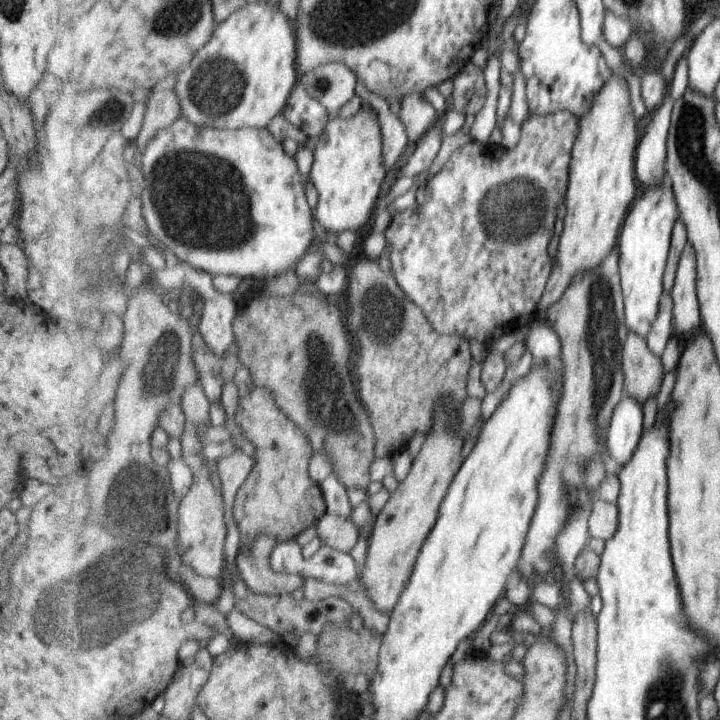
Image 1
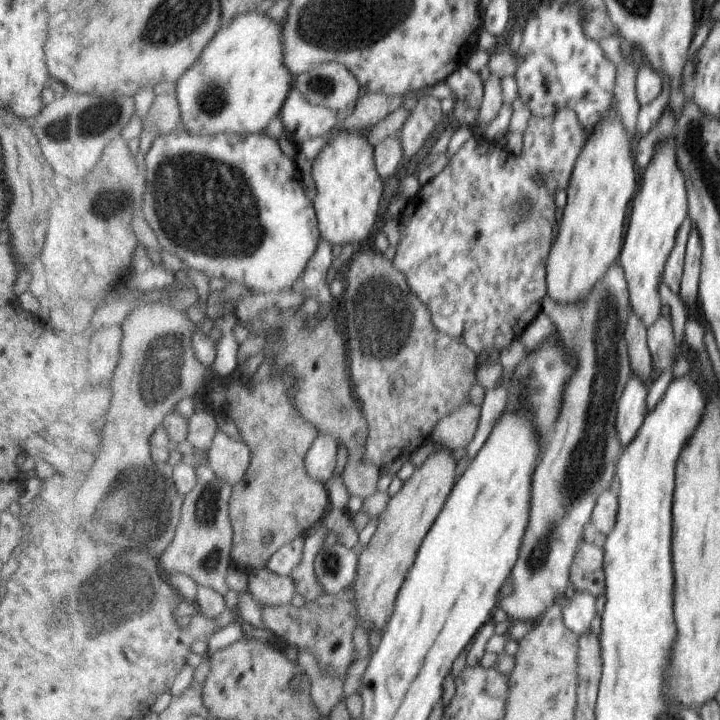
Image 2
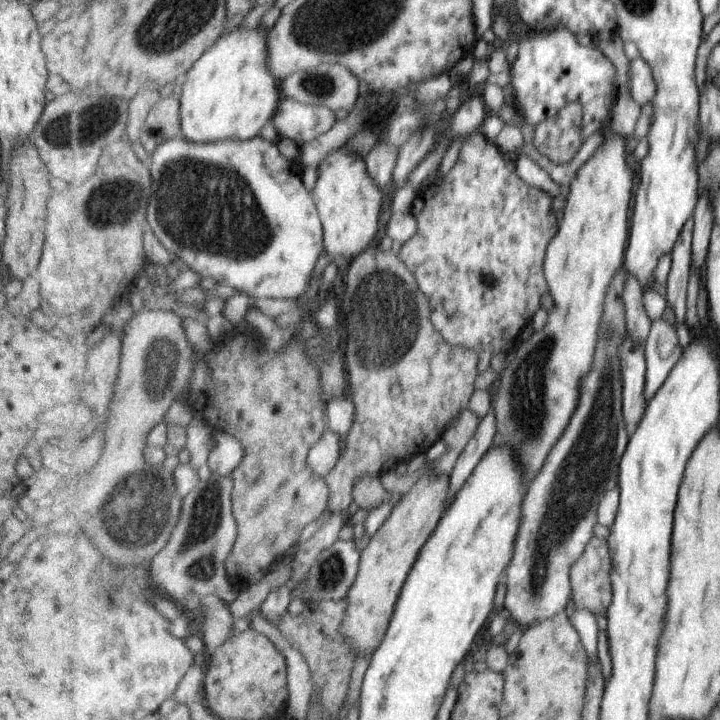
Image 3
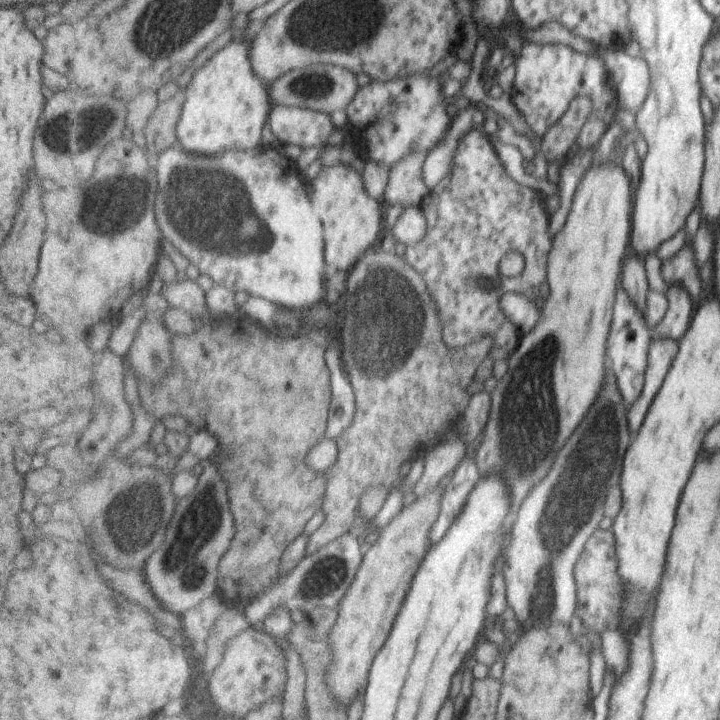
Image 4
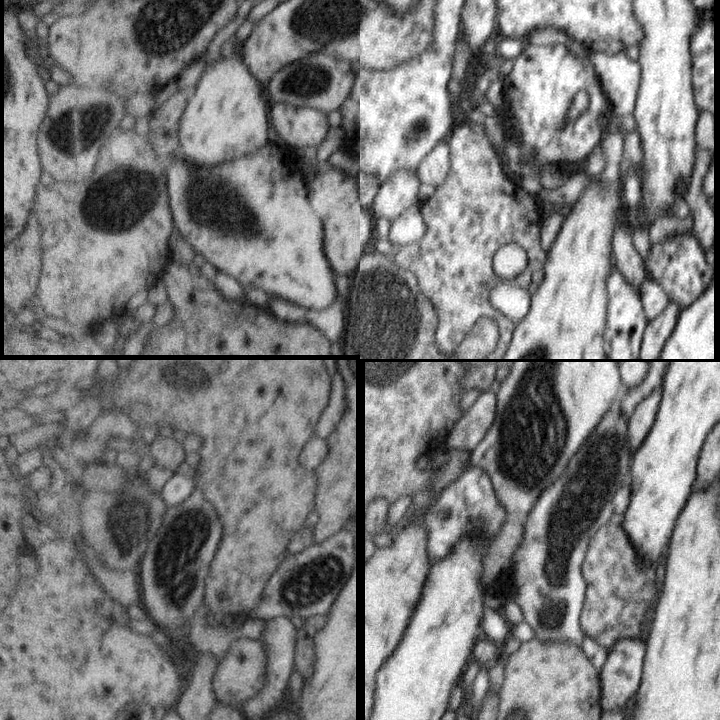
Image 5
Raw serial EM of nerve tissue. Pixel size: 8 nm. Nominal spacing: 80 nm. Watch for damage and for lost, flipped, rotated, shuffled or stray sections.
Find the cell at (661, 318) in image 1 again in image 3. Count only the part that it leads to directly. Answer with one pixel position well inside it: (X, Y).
(664, 351)

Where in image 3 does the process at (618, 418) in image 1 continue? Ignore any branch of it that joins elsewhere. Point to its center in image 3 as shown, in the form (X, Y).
(633, 357)

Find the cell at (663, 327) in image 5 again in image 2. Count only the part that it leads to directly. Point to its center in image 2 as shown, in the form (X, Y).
(673, 275)

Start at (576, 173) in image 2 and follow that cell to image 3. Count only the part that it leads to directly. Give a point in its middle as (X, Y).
(541, 389)

